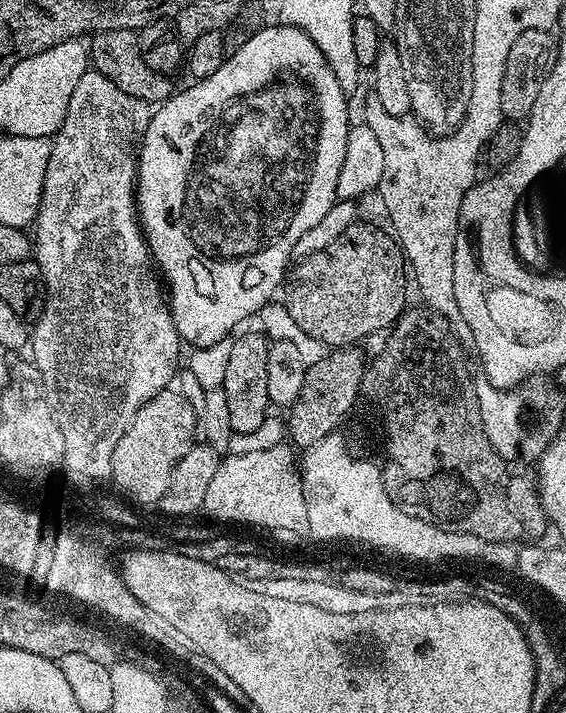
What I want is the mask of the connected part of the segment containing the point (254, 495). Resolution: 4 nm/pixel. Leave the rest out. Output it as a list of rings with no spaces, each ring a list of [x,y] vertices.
[[[272,444],[269,448],[252,448],[249,452],[236,452],[226,458],[224,456],[207,487],[203,511],[209,512],[216,520],[229,520],[232,524],[257,524],[260,528],[281,528],[284,532],[307,533],[308,519],[304,487],[300,481],[301,469],[298,467],[298,460],[296,464],[292,457],[293,449],[285,444]]]

